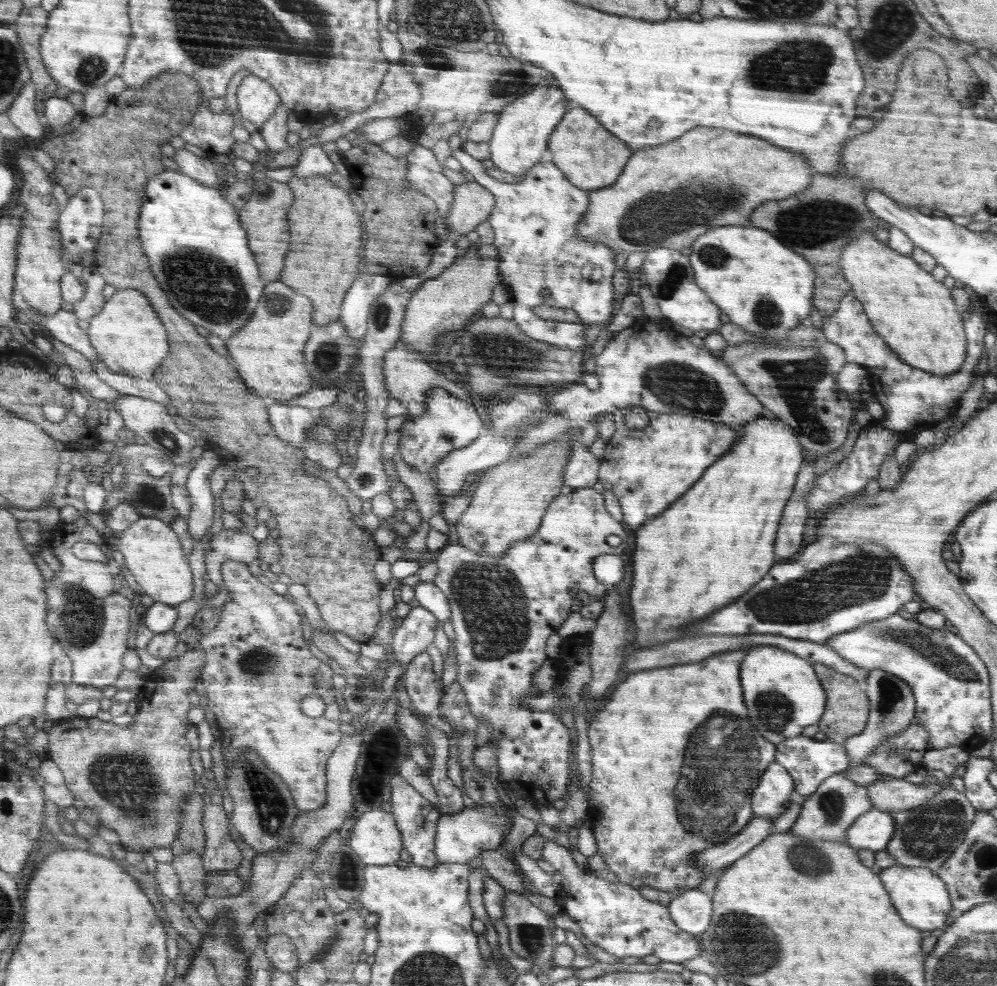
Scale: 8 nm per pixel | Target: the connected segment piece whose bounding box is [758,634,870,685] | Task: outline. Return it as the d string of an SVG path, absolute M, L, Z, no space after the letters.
M758 634L758 644L774 644L778 648L786 648L788 652L797 653L798 656L810 662L820 662L830 668L837 669L838 672L848 674L864 685L864 680L870 672L862 669L858 665L844 659L834 651L828 643L812 642L811 640L796 640L796 638L786 638L786 636L776 636L776 634Z

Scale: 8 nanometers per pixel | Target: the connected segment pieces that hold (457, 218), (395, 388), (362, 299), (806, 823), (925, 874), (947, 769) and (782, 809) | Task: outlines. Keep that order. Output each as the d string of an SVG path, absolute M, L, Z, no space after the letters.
M474 180L460 183L453 194L456 198L453 208L443 219L449 232L467 234L487 220L496 206L496 197L485 187Z
M398 343L385 352L382 371L384 371L384 381L386 381L389 399L401 401L412 416L420 416L425 411L425 393L428 388L434 388L434 386L448 391L452 396L462 396L462 400L470 400L470 404L473 404L470 393L456 385L456 377L442 374L442 372L433 369L424 356L420 355L418 351L410 349L404 343Z
M365 273L349 289L341 308L341 322L353 340L361 340L367 332L367 318L371 305L390 287L390 277L382 273Z
M845 772L830 776L817 792L805 798L800 815L794 826L789 829L794 836L808 838L808 840L828 840L843 842L846 838L846 830L854 825L854 822L873 807L864 787L850 783L846 779Z
M900 865L892 868L884 868L879 873L881 881L884 882L885 890L892 897L893 904L902 920L910 926L926 930L945 928L946 918L952 912L953 902L948 898L948 890L945 882L940 880L930 868L910 868Z
M950 746L947 748L930 749L922 760L923 769L928 772L928 779L933 779L932 771L941 770L950 779L958 767L958 764L966 764L969 754L960 746Z
M771 764L770 772L761 777L758 792L754 793L754 808L758 808L758 817L776 821L789 811L790 796L796 790L796 782L789 776L788 770L781 764Z

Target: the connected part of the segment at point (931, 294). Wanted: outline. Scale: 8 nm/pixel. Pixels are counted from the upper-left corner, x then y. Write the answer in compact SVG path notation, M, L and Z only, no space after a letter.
M864 232L858 238L842 255L842 271L873 330L908 366L940 378L960 371L966 360L965 328L950 298L951 290L917 265L912 256L902 256L878 241L874 232Z

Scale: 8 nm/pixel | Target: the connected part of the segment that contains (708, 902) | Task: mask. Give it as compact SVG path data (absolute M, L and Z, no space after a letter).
M688 889L668 904L669 912L679 929L702 936L712 920L712 895Z

